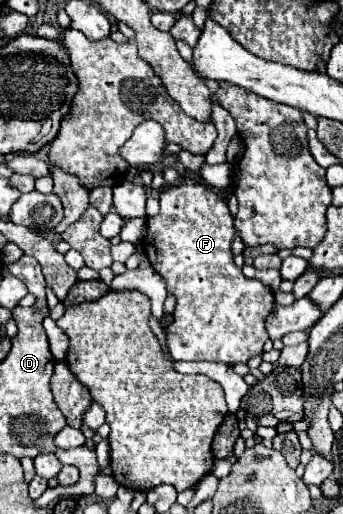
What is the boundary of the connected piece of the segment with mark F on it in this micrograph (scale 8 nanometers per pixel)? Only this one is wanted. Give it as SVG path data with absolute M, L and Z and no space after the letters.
M183 181L179 185L161 191L161 211L147 219L147 235L143 249L151 267L167 281L167 291L177 297L173 323L167 327L167 343L175 361L221 361L227 365L247 363L251 357L263 353L263 343L269 339L265 331L265 317L273 309L273 291L257 279L247 279L233 263L231 239L235 237L233 217L225 199L215 191L195 181Z

